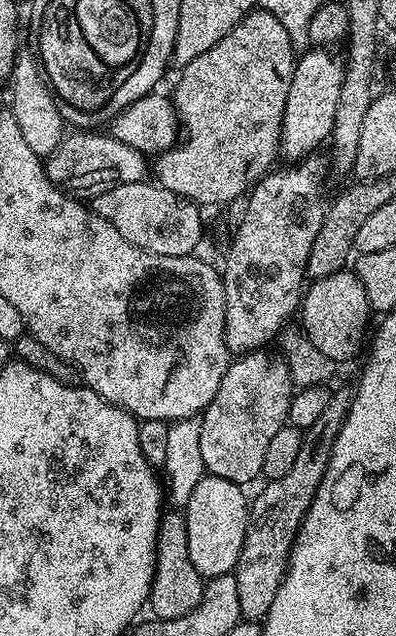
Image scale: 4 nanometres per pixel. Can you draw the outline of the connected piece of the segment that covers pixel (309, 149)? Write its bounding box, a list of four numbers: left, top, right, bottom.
[280,47,344,163]

